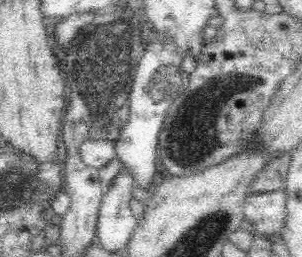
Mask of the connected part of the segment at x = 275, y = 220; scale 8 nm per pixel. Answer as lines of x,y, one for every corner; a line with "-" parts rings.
284,191
251,193
243,206
244,220
252,222
252,228
263,236
281,232
284,214

